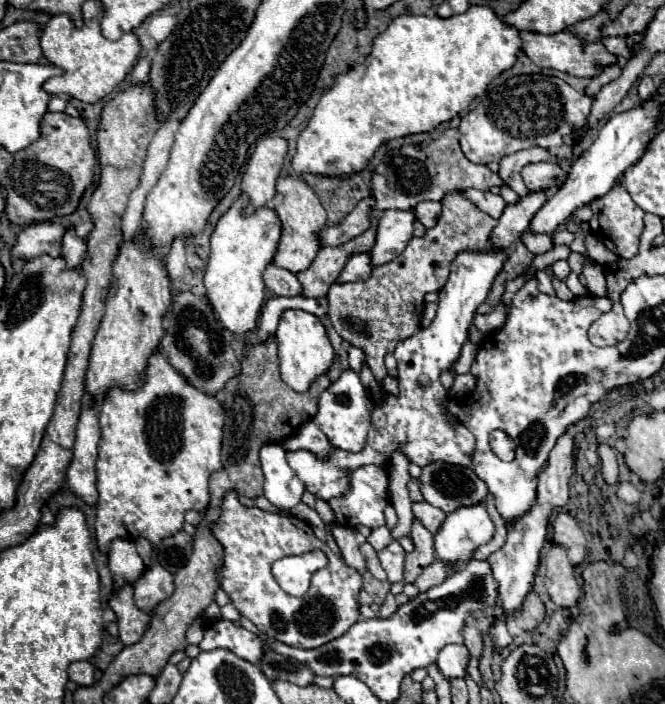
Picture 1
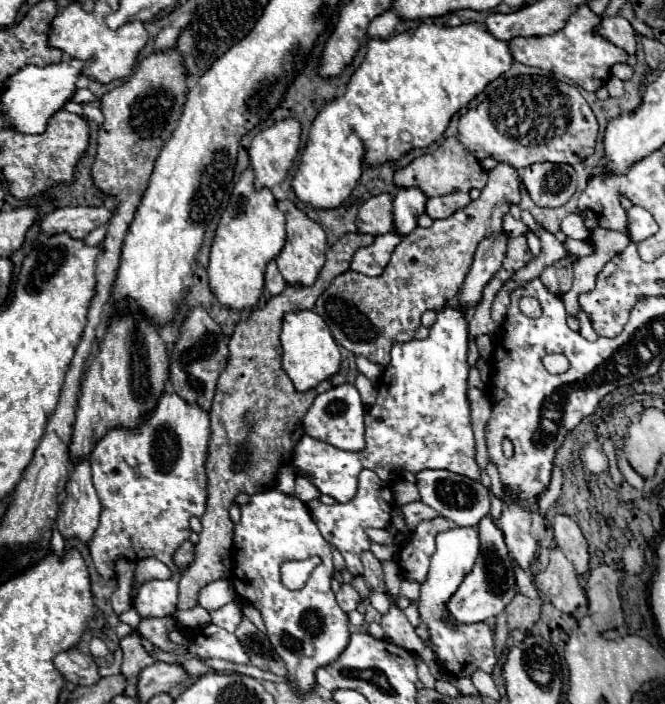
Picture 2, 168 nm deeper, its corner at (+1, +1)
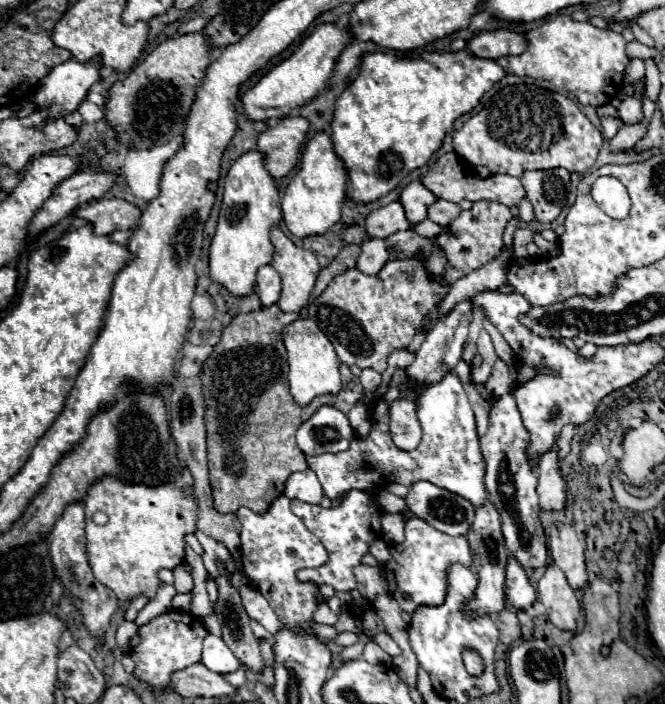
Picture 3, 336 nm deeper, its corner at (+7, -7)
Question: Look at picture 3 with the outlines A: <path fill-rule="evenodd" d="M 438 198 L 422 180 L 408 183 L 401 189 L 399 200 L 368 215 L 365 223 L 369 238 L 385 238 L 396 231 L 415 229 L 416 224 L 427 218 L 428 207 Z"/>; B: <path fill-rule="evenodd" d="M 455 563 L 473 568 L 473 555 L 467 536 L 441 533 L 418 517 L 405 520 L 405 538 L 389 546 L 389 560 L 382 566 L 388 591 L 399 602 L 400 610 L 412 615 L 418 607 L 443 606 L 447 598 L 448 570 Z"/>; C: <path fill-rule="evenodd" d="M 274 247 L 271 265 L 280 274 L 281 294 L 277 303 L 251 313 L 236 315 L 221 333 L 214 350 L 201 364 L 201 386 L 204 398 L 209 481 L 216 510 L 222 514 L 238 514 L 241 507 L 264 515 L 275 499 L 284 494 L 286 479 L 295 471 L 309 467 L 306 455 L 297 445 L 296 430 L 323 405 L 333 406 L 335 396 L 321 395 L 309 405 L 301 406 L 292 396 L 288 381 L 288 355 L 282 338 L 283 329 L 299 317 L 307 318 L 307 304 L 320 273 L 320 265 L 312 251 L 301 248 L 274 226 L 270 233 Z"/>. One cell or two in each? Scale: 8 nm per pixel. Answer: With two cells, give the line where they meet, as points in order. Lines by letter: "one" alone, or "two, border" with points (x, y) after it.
A: two, border (399, 200), (406, 217), (415, 224)
B: one
C: two, border (277, 303), (286, 312), (299, 313), (306, 306)

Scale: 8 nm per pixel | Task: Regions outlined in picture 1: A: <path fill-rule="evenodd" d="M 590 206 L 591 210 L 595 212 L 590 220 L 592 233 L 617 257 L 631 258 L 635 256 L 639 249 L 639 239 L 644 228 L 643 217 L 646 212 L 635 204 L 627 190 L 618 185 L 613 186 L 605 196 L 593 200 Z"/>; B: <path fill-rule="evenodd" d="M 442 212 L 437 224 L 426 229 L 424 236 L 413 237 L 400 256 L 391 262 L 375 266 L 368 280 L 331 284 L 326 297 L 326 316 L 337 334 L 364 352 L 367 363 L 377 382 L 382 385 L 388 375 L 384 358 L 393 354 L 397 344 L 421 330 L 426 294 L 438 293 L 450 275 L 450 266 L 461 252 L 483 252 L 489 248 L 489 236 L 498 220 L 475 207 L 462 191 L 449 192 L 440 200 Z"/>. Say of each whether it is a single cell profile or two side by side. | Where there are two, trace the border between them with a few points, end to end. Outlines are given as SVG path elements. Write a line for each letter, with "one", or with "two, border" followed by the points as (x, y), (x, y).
A: one
B: one

